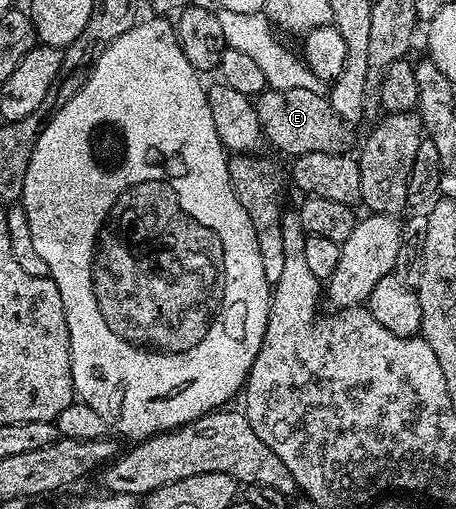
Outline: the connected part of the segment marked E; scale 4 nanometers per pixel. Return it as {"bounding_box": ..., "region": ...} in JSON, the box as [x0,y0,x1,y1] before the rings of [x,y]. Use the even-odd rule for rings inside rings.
{"bounding_box":[254,89,352,157],"region":[[[268,89],[254,100],[254,104],[264,140],[268,144],[271,142],[277,150],[291,155],[290,157],[298,157],[305,153],[342,155],[352,150],[352,124],[345,122],[337,114],[327,95],[318,95],[309,89]]]}

